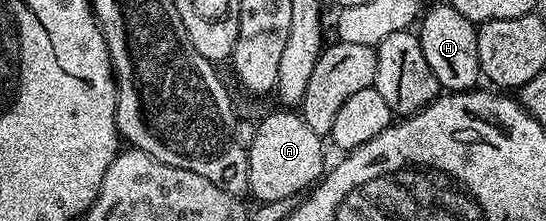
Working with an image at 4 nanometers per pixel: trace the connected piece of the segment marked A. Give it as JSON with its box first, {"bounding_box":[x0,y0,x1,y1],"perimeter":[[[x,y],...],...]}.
{"bounding_box":[248,109,325,203],"perimeter":[[[280,109],[256,123],[253,143],[248,152],[248,191],[260,203],[282,201],[307,192],[325,174],[325,140],[299,113],[292,109]]]}

